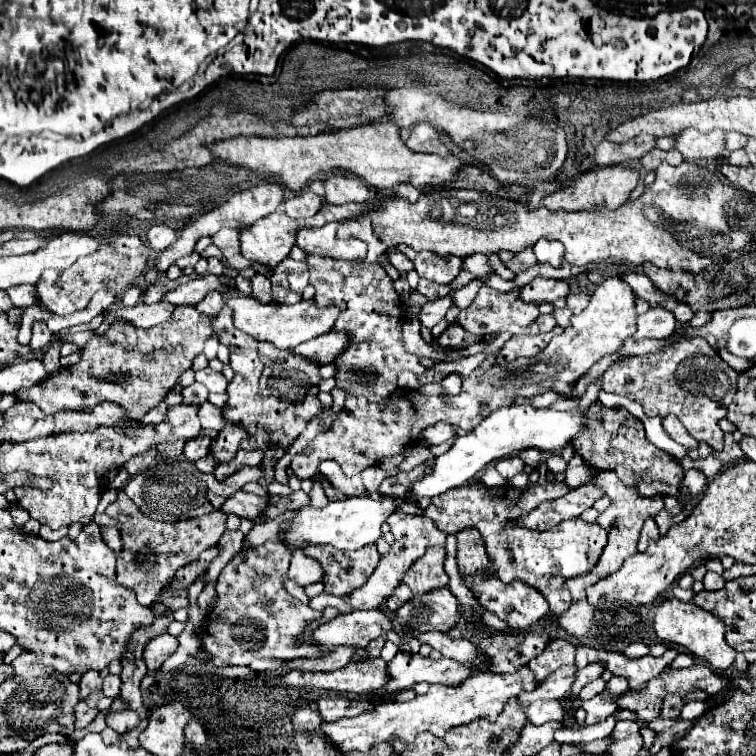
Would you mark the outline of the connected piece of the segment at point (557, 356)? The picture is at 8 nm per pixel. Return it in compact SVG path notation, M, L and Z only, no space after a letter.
M610 276L596 286L588 308L578 316L572 316L564 334L554 336L550 344L536 358L532 358L532 362L530 358L516 358L502 368L492 364L492 368L480 380L474 374L462 376L462 394L474 394L474 402L480 402L480 406L490 412L512 404L516 396L534 396L548 390L556 390L562 394L562 398L570 398L576 382L602 356L616 352L622 342L634 334L634 326L634 292L622 278Z

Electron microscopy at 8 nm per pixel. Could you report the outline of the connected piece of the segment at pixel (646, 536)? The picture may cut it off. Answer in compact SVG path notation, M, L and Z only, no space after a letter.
M648 518L648 520L644 522L644 528L642 528L642 536L640 536L640 542L638 542L638 552L644 552L646 546L648 546L648 542L650 542L650 540L656 542L658 538L660 538L658 526L656 526L654 518Z

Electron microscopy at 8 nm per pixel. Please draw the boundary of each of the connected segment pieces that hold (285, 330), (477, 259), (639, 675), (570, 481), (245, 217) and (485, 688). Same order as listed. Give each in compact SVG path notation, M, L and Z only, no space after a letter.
M234 294L230 298L226 298L226 306L230 306L234 310L234 326L242 332L246 332L248 336L262 340L262 342L272 342L276 348L294 348L314 336L326 334L334 328L334 322L338 318L338 308L336 306L328 306L324 310L320 310L316 316L308 314L308 308L312 306L312 300L302 300L298 304L284 304L284 302L268 302L268 304L260 304L258 300L254 300L252 296L242 296L242 294Z
M474 254L474 256L470 256L470 258L464 258L462 270L468 270L470 274L476 274L476 278L478 278L480 282L484 282L490 272L494 272L494 270L490 268L490 260L488 260L486 254Z
M666 650L660 658L652 658L648 654L640 660L626 660L616 654L618 662L610 662L608 658L612 658L612 656L608 654L606 664L608 664L608 670L610 670L610 666L616 666L616 672L622 674L624 678L628 678L629 687L634 689L641 686L642 682L648 682L650 678L659 676L666 666L670 666L674 656L676 656L676 652L672 652L672 650Z
M568 466L566 468L566 484L572 486L572 488L578 488L582 484L588 484L588 482L594 482L594 476L596 476L596 468L592 466Z
M264 182L264 184L258 184L258 186L252 186L252 188L246 188L246 190L240 190L236 192L232 198L228 198L226 202L222 202L220 206L212 208L210 212L202 214L200 218L196 218L194 222L190 222L186 228L182 228L178 232L178 240L174 244L170 244L164 252L160 252L156 256L156 270L158 272L166 272L178 258L182 256L188 256L192 254L196 242L202 238L202 236L212 236L216 234L220 228L236 228L236 230L244 230L244 228L250 228L254 222L266 218L268 214L272 214L274 210L278 210L278 206L284 202L284 194L286 194L286 188L282 184L274 184L274 182Z
M520 666L514 674L474 674L472 678L468 678L466 682L462 682L460 686L444 686L444 684L432 684L428 688L428 692L424 696L416 696L414 700L408 700L408 702L384 702L384 704L378 704L378 708L374 712L364 712L360 716L354 716L354 718L342 718L342 720L336 720L336 722L328 722L324 724L324 732L326 736L332 740L334 746L338 746L338 750L342 752L350 752L350 750L360 750L360 752L366 752L370 750L370 746L382 742L382 740L390 740L390 736L398 736L402 738L404 742L414 742L414 738L422 732L432 732L434 736L442 738L444 732L448 728L454 728L454 726L462 726L462 724L470 724L474 720L488 720L488 722L494 722L498 718L498 714L502 712L504 704L512 698L512 696L518 696L520 692L524 690L534 690L536 688L536 678L532 674L532 670L528 666Z

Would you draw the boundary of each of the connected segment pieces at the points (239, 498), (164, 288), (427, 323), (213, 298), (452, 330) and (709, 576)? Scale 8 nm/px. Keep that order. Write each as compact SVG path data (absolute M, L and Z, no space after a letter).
M240 490L238 494L234 494L232 498L226 500L226 504L222 506L222 510L226 514L236 514L240 518L248 518L248 520L258 520L258 516L266 510L268 506L268 498L260 498L256 494L248 494L244 490Z
M160 276L154 284L150 284L150 286L144 290L144 294L142 294L142 302L144 302L144 304L158 302L158 300L162 300L164 294L166 294L168 290L172 290L174 286L176 286L174 280L168 280L166 276Z
M444 296L444 298L438 298L438 300L432 300L432 302L424 304L422 310L420 310L420 314L418 314L420 324L422 324L424 328L436 326L436 324L444 318L444 314L446 314L446 310L448 310L450 306L452 306L452 298L450 298L450 296Z
M210 292L210 294L206 294L206 298L204 298L202 302L198 302L196 306L198 306L198 310L202 310L202 314L206 314L206 316L212 318L212 316L216 316L218 310L224 306L224 296Z
M450 324L438 338L436 338L440 348L456 348L464 342L464 330L458 324Z
M706 572L702 582L704 582L704 590L720 590L726 584L726 580L720 574L714 574L714 572Z

